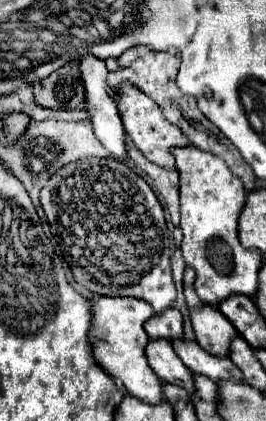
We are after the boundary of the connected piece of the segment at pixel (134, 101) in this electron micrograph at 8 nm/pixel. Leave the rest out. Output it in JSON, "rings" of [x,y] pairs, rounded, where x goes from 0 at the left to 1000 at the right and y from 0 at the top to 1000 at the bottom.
{"rings":[[[451,204],[451,214],[429,219],[429,242],[444,242],[444,261],[466,290],[466,309],[489,323],[496,342],[579,390],[594,394],[624,394],[624,399],[654,399],[654,375],[639,366],[639,352],[654,347],[699,347],[714,342],[707,328],[684,318],[684,309],[654,295],[639,295],[609,261],[594,257],[594,247],[556,233],[541,219],[511,214],[511,204]]]}

